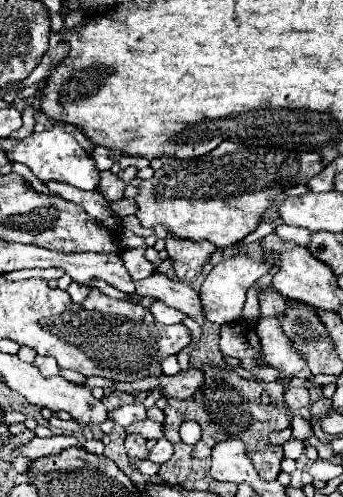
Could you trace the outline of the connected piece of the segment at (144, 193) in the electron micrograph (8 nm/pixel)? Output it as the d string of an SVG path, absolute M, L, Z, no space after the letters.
M223 142L201 158L171 160L151 180L143 180L135 196L135 216L145 228L153 228L157 238L171 234L183 240L209 240L217 248L229 248L257 228L263 212L287 186L307 184L323 168L325 164L319 152L273 152L271 148L247 148L243 144Z

